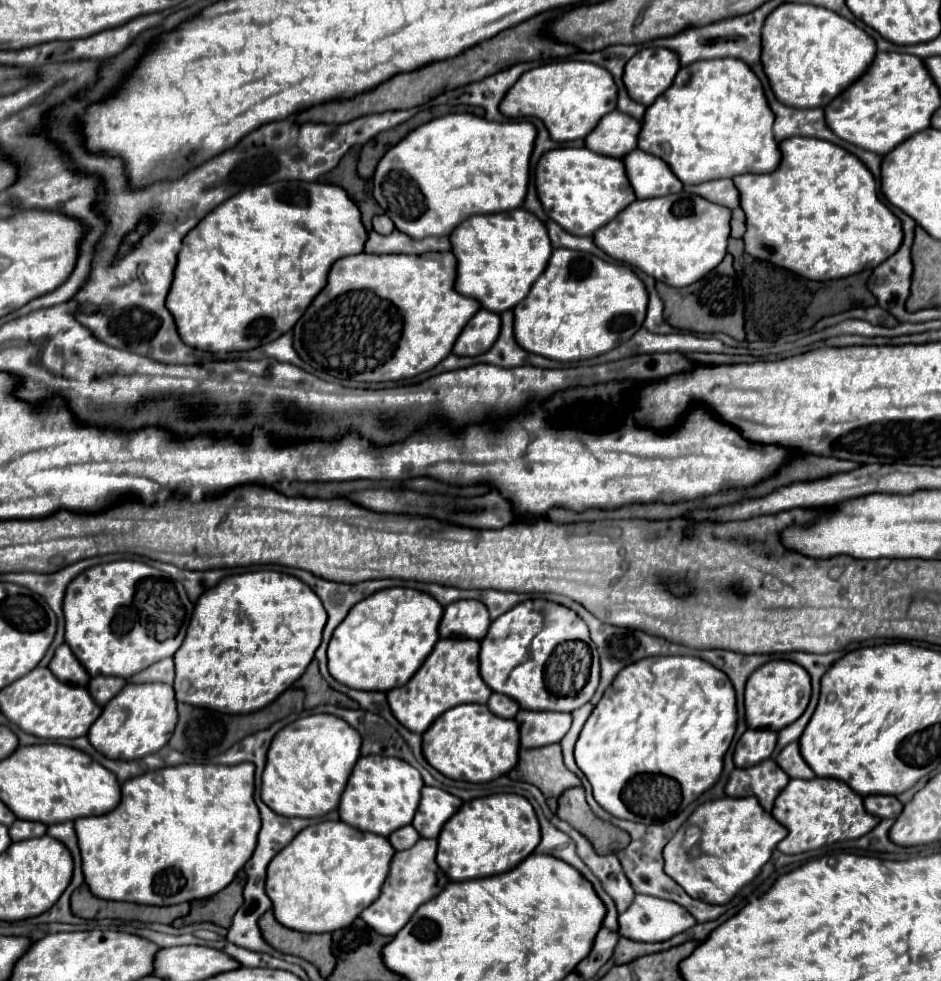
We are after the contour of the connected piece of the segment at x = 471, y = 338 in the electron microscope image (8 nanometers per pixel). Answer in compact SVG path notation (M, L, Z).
M481 308L463 328L463 332L459 334L455 346L453 346L453 354L457 356L479 356L483 352L487 352L495 338L499 336L499 314L489 312L485 308Z

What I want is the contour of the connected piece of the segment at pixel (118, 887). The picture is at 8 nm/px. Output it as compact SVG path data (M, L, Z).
M243 762L237 766L217 766L217 764L179 764L179 766L165 766L163 770L151 770L147 774L141 774L139 778L131 778L121 786L121 802L119 806L103 816L89 816L89 818L79 818L75 820L75 832L79 838L79 849L83 858L83 874L89 890L99 898L99 896L135 896L135 898L105 898L105 900L121 900L121 902L135 902L135 904L151 904L151 906L171 906L165 900L201 900L209 898L217 892L221 892L235 874L243 868L243 864L251 858L255 844L257 844L257 834L261 828L261 818L259 818L259 808L253 800L255 792L255 766L251 762Z

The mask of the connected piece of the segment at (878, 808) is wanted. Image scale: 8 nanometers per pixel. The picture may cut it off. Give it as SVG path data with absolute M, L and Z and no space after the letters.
M871 794L865 796L865 808L869 814L875 814L879 818L897 818L903 810L903 804L895 796Z

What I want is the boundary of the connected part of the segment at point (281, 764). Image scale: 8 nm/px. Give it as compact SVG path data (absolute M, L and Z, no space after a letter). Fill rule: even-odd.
M313 714L279 730L267 752L261 800L289 818L321 818L339 806L349 774L359 760L361 736L333 714Z

